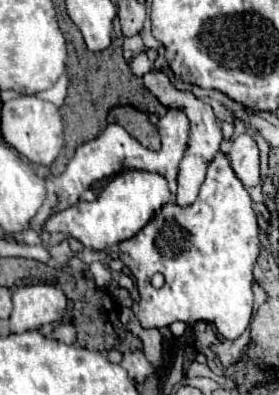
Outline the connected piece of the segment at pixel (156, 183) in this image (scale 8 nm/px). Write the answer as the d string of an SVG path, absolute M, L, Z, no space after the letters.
M129 169L115 175L95 201L91 203L79 201L69 209L51 215L45 223L45 229L49 233L55 233L55 231L67 233L79 239L85 247L103 251L105 247L117 245L119 241L133 237L155 215L155 211L159 211L169 201L171 201L171 193L163 175Z

